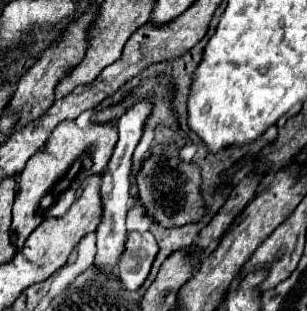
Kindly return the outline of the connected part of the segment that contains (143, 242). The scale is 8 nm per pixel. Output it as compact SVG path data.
M130 232L120 262L120 280L128 290L138 290L146 280L158 244L150 232Z

